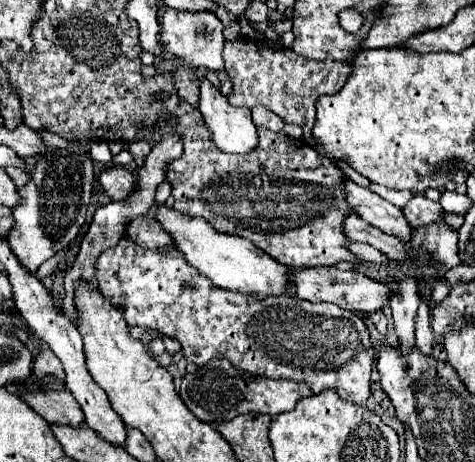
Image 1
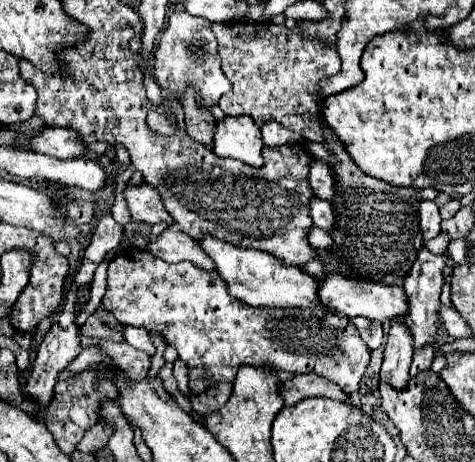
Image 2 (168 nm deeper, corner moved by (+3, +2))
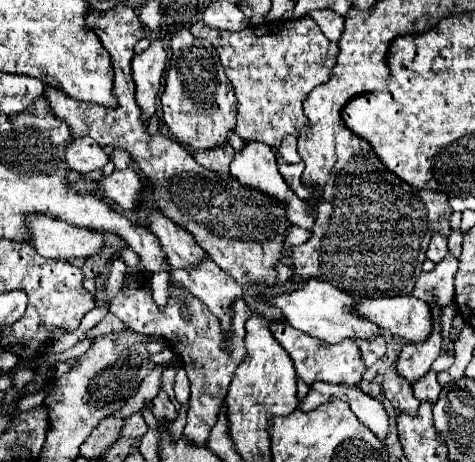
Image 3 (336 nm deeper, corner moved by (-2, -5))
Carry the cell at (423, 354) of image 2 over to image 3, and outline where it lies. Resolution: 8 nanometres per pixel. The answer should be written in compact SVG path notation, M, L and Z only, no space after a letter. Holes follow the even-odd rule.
M433 370L427 372L421 380L417 380L413 384L413 390L415 390L417 400L433 400L433 402L437 402L437 396L441 392L441 386L437 382L437 374Z

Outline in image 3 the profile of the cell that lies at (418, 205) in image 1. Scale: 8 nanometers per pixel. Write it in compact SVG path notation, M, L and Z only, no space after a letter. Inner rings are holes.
M435 232L431 236L431 242L429 242L429 250L427 250L427 258L433 260L433 262L439 262L443 260L447 254L447 236Z

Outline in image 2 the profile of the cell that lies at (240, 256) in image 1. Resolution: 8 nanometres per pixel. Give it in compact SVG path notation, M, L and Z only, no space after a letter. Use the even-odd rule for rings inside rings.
M206 235L200 241L200 247L214 261L218 275L228 283L230 295L248 303L248 305L282 307L282 309L294 309L294 307L308 309L308 307L316 307L320 303L320 299L318 299L318 279L304 273L300 267L282 265L280 261L274 261L274 257L270 257L268 253L228 245L226 241L218 241L210 235Z

